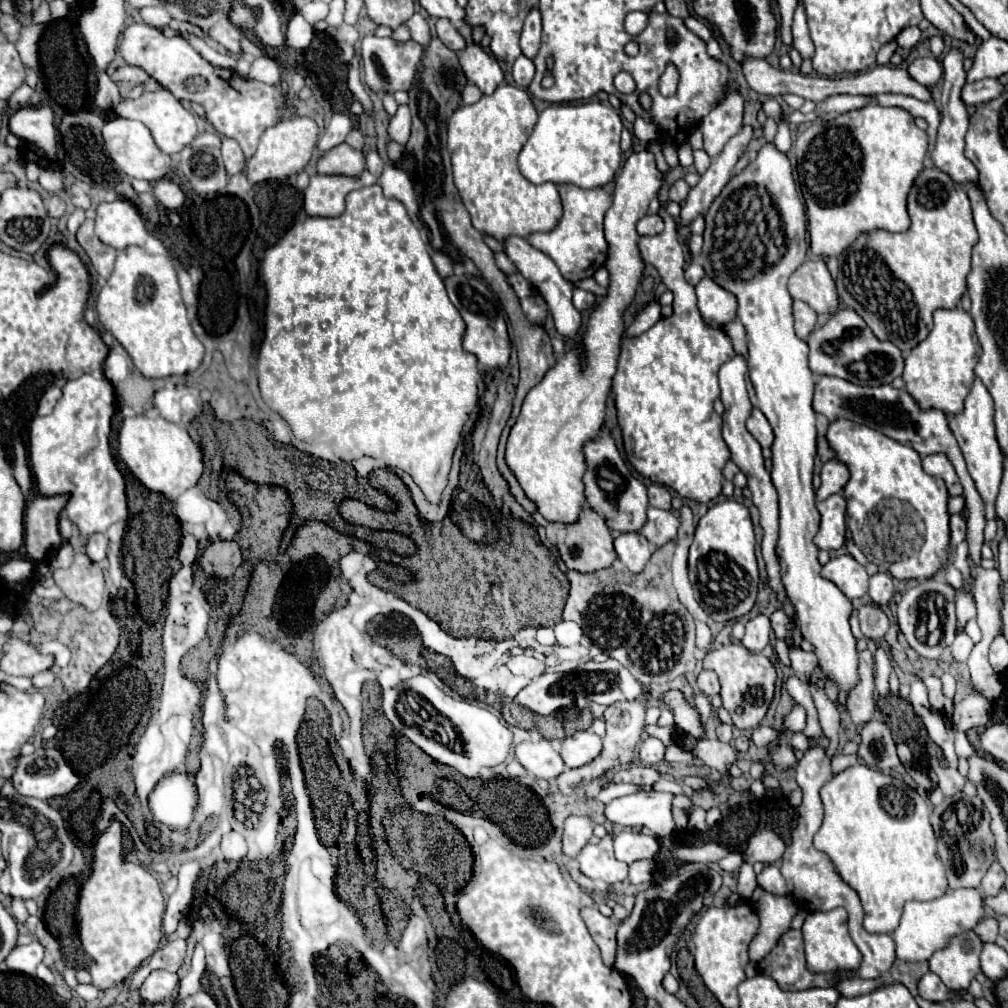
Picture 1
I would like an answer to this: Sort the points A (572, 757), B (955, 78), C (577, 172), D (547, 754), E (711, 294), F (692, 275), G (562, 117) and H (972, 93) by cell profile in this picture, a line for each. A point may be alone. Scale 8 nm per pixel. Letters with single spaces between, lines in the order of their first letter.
A
B
C G
D
E
F
H

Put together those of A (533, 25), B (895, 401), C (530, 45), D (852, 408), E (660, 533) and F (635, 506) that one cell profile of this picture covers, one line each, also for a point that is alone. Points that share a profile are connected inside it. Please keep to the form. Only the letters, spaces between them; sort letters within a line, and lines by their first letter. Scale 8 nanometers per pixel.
A C
B D
E
F

